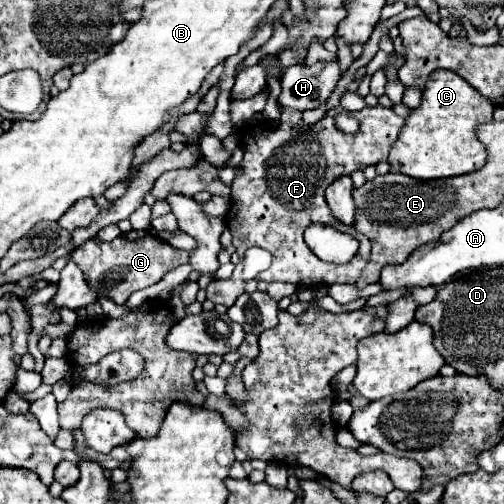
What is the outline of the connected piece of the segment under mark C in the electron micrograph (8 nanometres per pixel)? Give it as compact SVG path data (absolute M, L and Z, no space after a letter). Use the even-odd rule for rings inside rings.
M433 70L427 84L423 86L421 106L415 108L411 116L405 120L401 134L389 152L387 162L391 164L391 172L399 172L417 180L439 180L439 178L469 174L483 168L487 150L483 150L483 144L477 140L475 128L477 124L489 122L491 118L493 118L491 102L487 102L487 98L483 98L471 84L467 84L463 78L459 78L451 70Z

